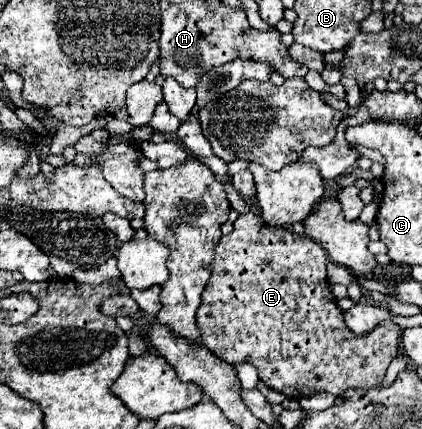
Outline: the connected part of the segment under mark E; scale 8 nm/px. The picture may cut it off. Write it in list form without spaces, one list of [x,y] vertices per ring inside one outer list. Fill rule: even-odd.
[[[253,212],[239,214],[233,232],[221,236],[215,248],[211,280],[203,290],[203,302],[197,310],[203,346],[233,366],[241,362],[253,364],[269,388],[289,398],[305,398],[317,392],[339,396],[349,388],[375,388],[399,352],[401,328],[387,320],[363,336],[353,334],[331,294],[325,266],[327,254],[311,238],[297,236],[287,228],[271,228]]]

